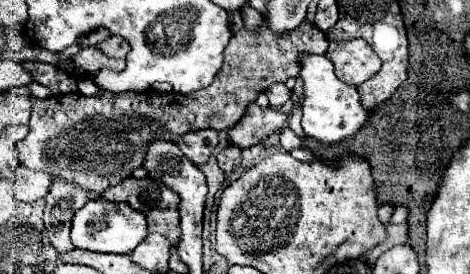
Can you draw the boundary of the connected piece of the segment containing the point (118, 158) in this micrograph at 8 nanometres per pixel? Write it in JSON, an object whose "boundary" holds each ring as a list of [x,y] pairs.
{"boundary":[[[303,22],[295,32],[277,38],[267,24],[263,24],[257,30],[241,28],[233,34],[223,50],[223,68],[219,76],[203,90],[191,94],[159,94],[147,90],[141,92],[141,102],[135,92],[105,92],[95,96],[61,94],[57,98],[45,98],[33,104],[29,134],[17,143],[19,162],[27,168],[39,168],[51,176],[59,176],[59,180],[71,180],[83,190],[99,196],[143,166],[151,140],[175,142],[185,132],[205,128],[221,132],[235,126],[263,88],[285,82],[289,76],[299,76],[299,56],[303,52],[327,52],[327,38],[317,26]]]}

